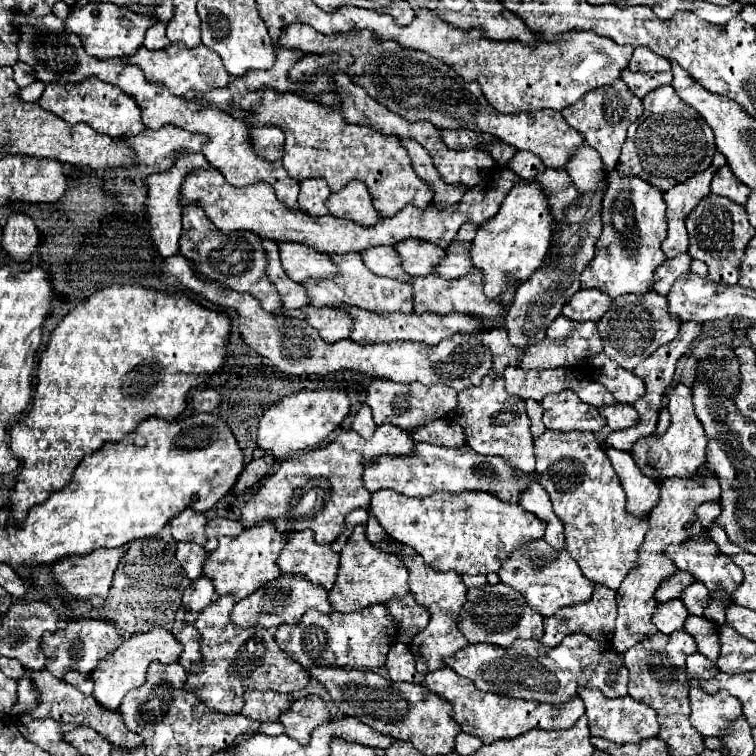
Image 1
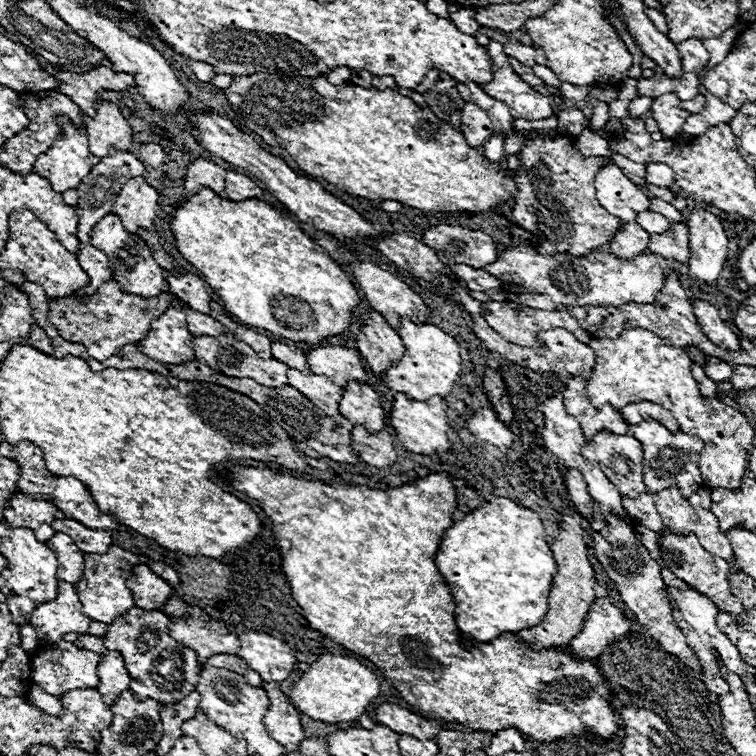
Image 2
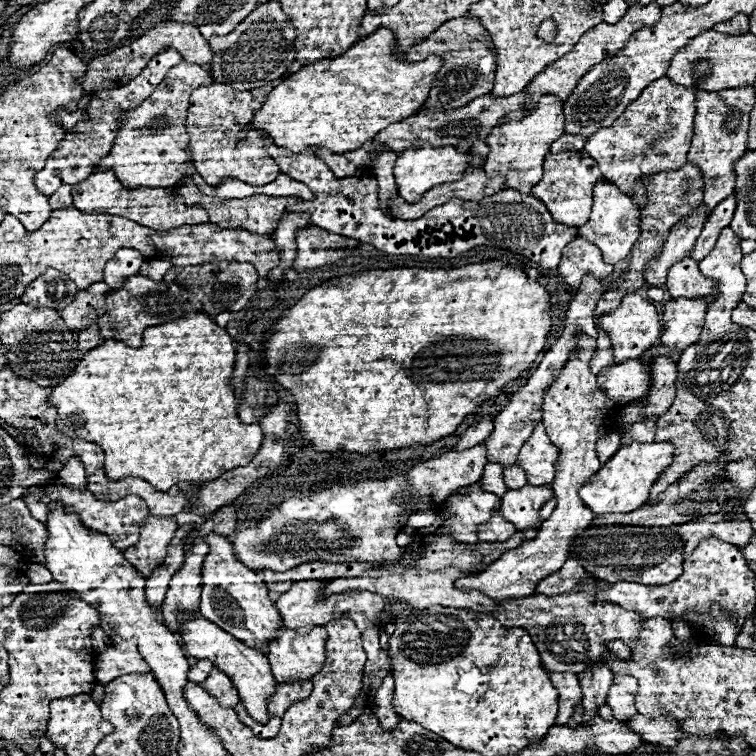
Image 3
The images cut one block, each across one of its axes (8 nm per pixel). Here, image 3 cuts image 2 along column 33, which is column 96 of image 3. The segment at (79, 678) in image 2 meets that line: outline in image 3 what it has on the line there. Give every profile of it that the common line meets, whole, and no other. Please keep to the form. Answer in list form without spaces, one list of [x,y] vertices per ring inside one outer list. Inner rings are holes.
[[[136,640],[112,644],[106,652],[98,654],[94,662],[94,676],[102,686],[124,674],[146,674],[146,672],[150,670],[136,648]]]

